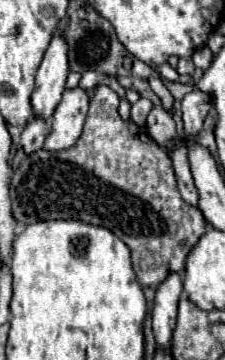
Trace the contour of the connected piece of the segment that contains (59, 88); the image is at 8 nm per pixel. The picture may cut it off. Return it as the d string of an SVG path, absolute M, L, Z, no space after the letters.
M55 31L53 39L45 51L41 67L35 79L35 91L31 95L33 111L41 117L51 117L65 91L65 81L69 75L69 45L65 37Z

